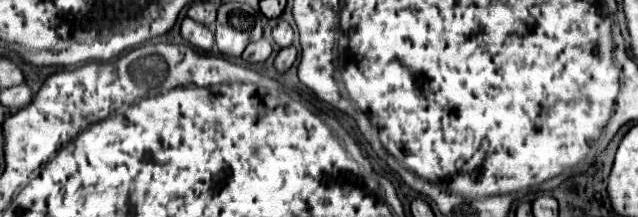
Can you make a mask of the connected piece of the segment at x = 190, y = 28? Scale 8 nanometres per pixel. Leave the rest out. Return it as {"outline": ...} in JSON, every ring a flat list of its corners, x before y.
{"outline":[[186,17,186,19,182,21,180,31,182,31,182,37,184,37,192,47,196,47,196,49,210,51,212,45,214,45,214,33,212,33,208,27,192,21,190,17]]}

